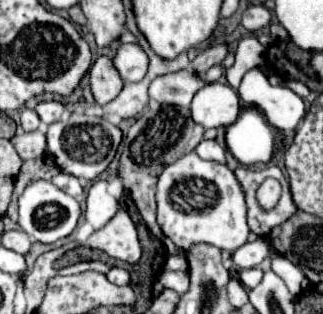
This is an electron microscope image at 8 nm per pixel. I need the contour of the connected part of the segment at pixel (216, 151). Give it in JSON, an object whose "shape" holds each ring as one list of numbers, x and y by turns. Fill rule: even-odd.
{"shape":[[204,139,204,141,196,147,196,153,198,153,202,159,212,159,212,161,226,163,226,159,224,159,224,149,222,149,214,139]]}

